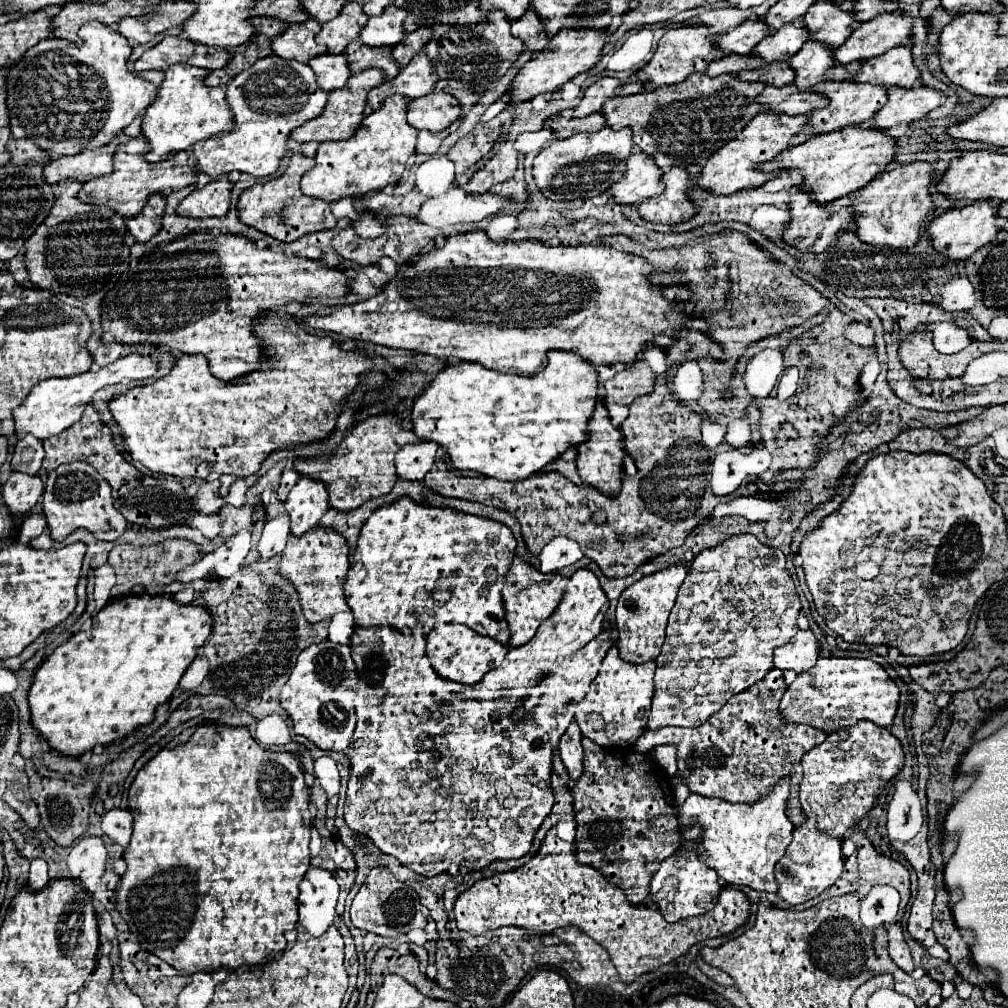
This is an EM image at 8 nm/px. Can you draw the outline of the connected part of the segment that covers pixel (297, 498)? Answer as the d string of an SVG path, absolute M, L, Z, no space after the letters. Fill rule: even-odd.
M301 475L301 479L295 483L295 487L289 491L285 509L291 517L291 533L303 535L319 525L321 517L329 509L329 493L327 485L323 481L311 479L307 475Z

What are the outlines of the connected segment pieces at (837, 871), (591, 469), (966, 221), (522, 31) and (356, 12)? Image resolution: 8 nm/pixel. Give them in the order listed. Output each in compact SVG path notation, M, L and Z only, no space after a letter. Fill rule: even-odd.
M805 817L805 823L795 827L793 841L789 843L783 859L775 865L775 881L779 885L777 895L791 905L799 905L817 897L841 877L843 861L845 857L841 853L841 839L821 831L817 821Z
M599 399L593 411L593 417L589 419L589 439L577 445L577 469L579 475L585 483L589 483L591 487L599 489L605 495L615 495L619 493L619 485L621 485L621 465L623 465L623 435L617 427L611 425L607 407L603 405L603 401Z
M977 201L935 217L927 233L933 237L933 247L943 255L947 253L949 259L967 259L973 253L977 253L983 245L997 241L997 233L1001 231L995 225L997 219L999 219L999 205L995 201Z
M531 9L523 17L511 21L511 33L513 37L521 39L527 49L543 49L547 45L543 25L539 23L537 13Z
M345 3L343 11L325 23L319 31L317 41L327 45L327 53L343 53L349 41L359 37L359 29L367 23L367 15L361 11L359 3Z

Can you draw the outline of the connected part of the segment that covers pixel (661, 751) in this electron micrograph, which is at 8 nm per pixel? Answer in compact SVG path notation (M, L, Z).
M657 745L657 747L655 747L655 763L657 763L669 777L673 777L673 775L677 773L675 747L671 747L671 745Z

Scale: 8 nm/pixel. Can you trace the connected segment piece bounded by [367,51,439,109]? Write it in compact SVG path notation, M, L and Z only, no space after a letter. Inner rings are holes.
M421 51L417 53L405 67L401 67L399 75L391 81L381 83L379 87L373 87L367 95L367 103L371 109L379 109L389 95L403 95L407 99L417 99L433 91L433 85L437 83L437 73L433 63L427 59L427 55Z

